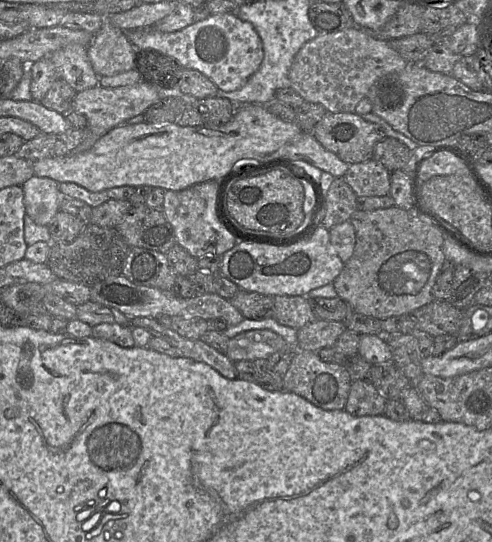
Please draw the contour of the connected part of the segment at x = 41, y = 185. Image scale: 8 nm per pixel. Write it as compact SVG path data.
M32 176L24 184L25 213L36 224L48 226L60 210L59 183L48 177Z

